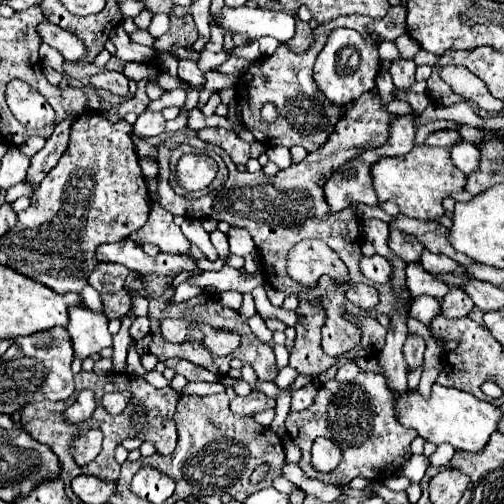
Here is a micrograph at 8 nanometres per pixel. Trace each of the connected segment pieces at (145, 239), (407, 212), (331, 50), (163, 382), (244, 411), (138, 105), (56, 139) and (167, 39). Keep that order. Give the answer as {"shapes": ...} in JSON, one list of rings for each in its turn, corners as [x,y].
{"shapes":[[[[151,204],[147,224],[129,238],[137,244],[155,244],[167,254],[187,254],[191,248],[191,242],[183,236],[181,228],[173,224],[173,214],[159,204]]],[[[413,146],[413,150],[405,156],[379,158],[371,166],[373,188],[379,202],[395,202],[403,216],[417,220],[433,220],[445,214],[441,202],[455,190],[465,188],[465,174],[459,172],[449,158],[449,148],[435,146]]],[[[335,28],[327,38],[325,48],[317,56],[315,62],[315,82],[319,90],[333,102],[333,104],[351,104],[363,92],[369,92],[375,86],[375,78],[379,74],[381,58],[377,54],[377,44],[351,28]]],[[[156,371],[148,372],[146,375],[143,376],[143,378],[150,383],[152,386],[154,386],[157,389],[164,388],[166,386],[170,385],[170,381],[167,380],[163,374],[158,373]]],[[[251,392],[245,398],[235,396],[231,400],[231,410],[235,414],[241,414],[241,416],[253,416],[255,412],[261,412],[261,410],[267,410],[267,408],[275,408],[275,400],[265,396],[263,392]]],[[[139,80],[139,86],[137,86],[137,92],[135,92],[135,96],[131,98],[131,100],[127,100],[127,102],[123,102],[121,106],[119,106],[119,116],[125,116],[127,112],[135,112],[135,114],[141,114],[147,106],[149,106],[149,96],[145,94],[145,84],[147,84],[147,80]]],[[[67,116],[65,120],[61,120],[53,134],[47,138],[47,144],[43,146],[43,150],[39,150],[33,158],[31,158],[31,166],[27,170],[25,182],[29,182],[33,188],[39,186],[39,182],[43,180],[43,176],[57,164],[59,156],[63,154],[63,148],[67,148],[67,132],[71,128],[73,118]]],[[[183,16],[183,18],[171,18],[169,32],[161,38],[155,40],[155,52],[173,52],[173,44],[181,44],[183,48],[193,46],[197,40],[197,26],[193,22],[193,16]]]]}

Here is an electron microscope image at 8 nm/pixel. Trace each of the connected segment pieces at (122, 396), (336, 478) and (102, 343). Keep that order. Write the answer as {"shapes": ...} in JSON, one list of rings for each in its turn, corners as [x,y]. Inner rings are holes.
{"shapes":[[[[109,392],[101,398],[101,404],[109,414],[121,414],[129,404],[129,392]]],[[[359,372],[349,384],[339,384],[329,380],[319,386],[315,402],[301,410],[289,412],[285,420],[289,438],[301,448],[299,468],[309,476],[325,484],[349,484],[353,478],[361,476],[373,482],[381,482],[393,476],[411,456],[411,442],[415,432],[403,428],[395,420],[395,410],[391,408],[391,390],[383,374]],[[315,438],[331,438],[343,452],[343,460],[331,472],[317,472],[311,466],[311,444]]],[[[85,306],[69,308],[69,334],[73,340],[75,356],[89,358],[91,354],[101,352],[103,348],[113,344],[113,338],[107,330],[107,316],[103,312],[93,312]]]]}

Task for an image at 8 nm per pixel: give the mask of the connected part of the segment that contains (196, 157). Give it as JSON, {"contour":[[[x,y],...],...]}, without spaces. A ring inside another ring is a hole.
{"contour":[[[187,154],[177,166],[177,184],[185,190],[201,190],[211,184],[217,174],[218,165],[205,154]]]}

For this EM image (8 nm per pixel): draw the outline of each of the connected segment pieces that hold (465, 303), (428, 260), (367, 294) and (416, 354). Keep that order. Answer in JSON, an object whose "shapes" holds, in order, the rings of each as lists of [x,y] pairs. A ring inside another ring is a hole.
{"shapes":[[[[451,288],[445,296],[445,300],[441,302],[441,314],[447,318],[463,318],[469,316],[469,312],[473,310],[473,300],[467,296],[465,290],[461,288]]],[[[423,254],[421,256],[421,266],[427,270],[427,272],[433,272],[433,274],[441,274],[441,272],[457,272],[457,274],[463,274],[463,268],[459,264],[455,264],[451,258],[443,256],[443,254]]],[[[357,284],[355,288],[351,288],[347,292],[347,298],[361,308],[373,308],[379,302],[377,290],[373,286],[367,286],[367,284]]],[[[409,334],[405,340],[405,346],[403,346],[403,356],[411,370],[419,368],[423,364],[423,352],[425,352],[425,340],[417,334]]]]}

